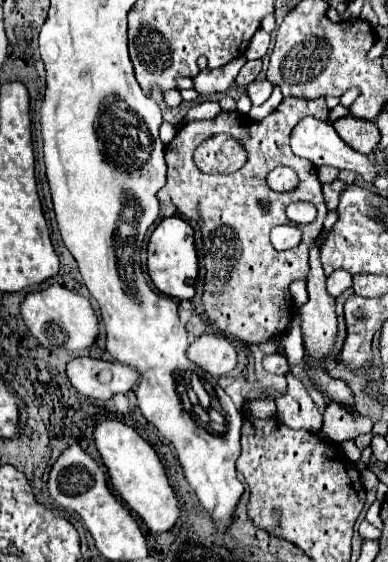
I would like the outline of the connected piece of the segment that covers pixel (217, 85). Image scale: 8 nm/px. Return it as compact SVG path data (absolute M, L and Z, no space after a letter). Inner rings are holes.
M245 55L229 61L223 67L217 69L203 69L193 81L195 81L195 89L199 91L199 95L213 95L213 93L223 93L231 87L231 83L235 81L241 65L245 63Z

